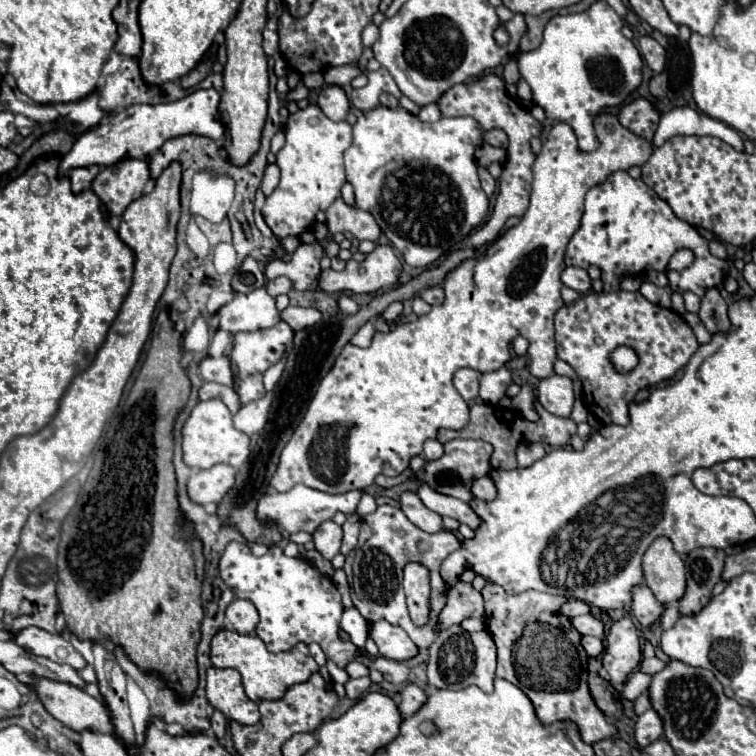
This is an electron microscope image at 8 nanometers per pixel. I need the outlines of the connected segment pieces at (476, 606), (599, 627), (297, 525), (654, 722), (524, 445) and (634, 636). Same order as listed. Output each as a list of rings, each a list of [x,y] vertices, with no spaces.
[[[459,580],[453,584],[447,606],[441,612],[439,630],[461,624],[465,618],[483,618],[483,598],[471,584]]]
[[[585,614],[585,616],[579,616],[579,618],[571,618],[573,626],[585,636],[585,634],[591,634],[591,636],[597,636],[601,638],[603,632],[605,632],[605,624],[601,620],[597,620],[595,616],[591,614]]]
[[[297,484],[295,488],[291,488],[289,492],[267,492],[263,498],[259,498],[259,506],[257,506],[257,516],[261,522],[267,520],[275,520],[279,524],[279,528],[287,534],[295,534],[295,532],[315,532],[325,520],[331,520],[335,516],[335,512],[343,512],[343,514],[353,514],[359,500],[361,500],[361,490],[351,490],[345,494],[327,494],[303,484]]]
[[[649,708],[645,714],[641,714],[637,718],[635,740],[643,748],[643,746],[651,744],[653,740],[657,740],[661,736],[663,736],[663,720],[661,720],[661,716],[653,708]]]
[[[521,442],[517,446],[517,462],[521,468],[535,464],[543,456],[545,456],[545,448],[541,442]]]
[[[629,618],[617,620],[607,636],[607,646],[603,652],[603,668],[609,672],[611,684],[621,686],[631,670],[641,664],[641,644],[639,632]]]

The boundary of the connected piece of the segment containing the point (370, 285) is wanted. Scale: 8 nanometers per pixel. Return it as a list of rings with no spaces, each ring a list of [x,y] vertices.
[[[377,246],[371,254],[367,254],[367,258],[363,262],[349,260],[343,272],[335,272],[331,268],[325,270],[325,272],[321,272],[321,276],[319,276],[319,288],[323,292],[327,292],[327,294],[341,294],[345,290],[349,290],[353,294],[373,294],[373,292],[377,292],[381,288],[397,284],[399,274],[401,274],[401,262],[395,256],[393,248],[391,246]]]

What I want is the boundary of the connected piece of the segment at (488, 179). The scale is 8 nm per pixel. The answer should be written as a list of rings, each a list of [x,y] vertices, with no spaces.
[[[479,168],[479,178],[481,178],[481,186],[483,186],[485,194],[491,198],[495,194],[495,180],[493,180],[493,176],[487,172],[487,168]]]

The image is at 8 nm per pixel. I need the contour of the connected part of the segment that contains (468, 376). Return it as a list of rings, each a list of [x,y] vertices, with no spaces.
[[[461,368],[455,378],[453,378],[453,384],[457,388],[457,392],[469,402],[473,398],[477,398],[479,394],[479,378],[481,374],[477,370],[469,370],[469,368]]]

